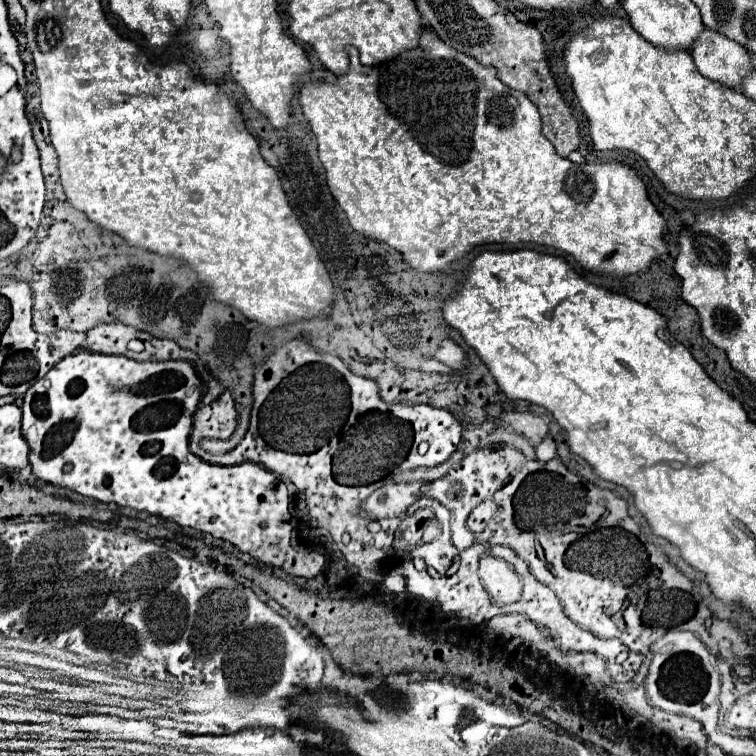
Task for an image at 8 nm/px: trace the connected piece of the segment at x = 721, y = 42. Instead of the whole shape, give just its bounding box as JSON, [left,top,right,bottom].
[692,29,754,91]

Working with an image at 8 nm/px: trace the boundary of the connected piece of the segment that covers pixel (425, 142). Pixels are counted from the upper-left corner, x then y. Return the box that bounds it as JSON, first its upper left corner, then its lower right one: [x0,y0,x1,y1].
[300,29,666,275]

